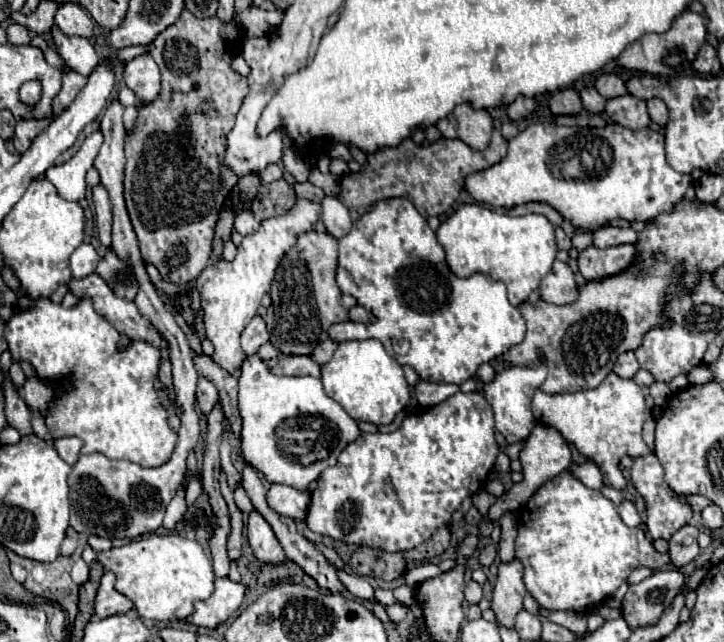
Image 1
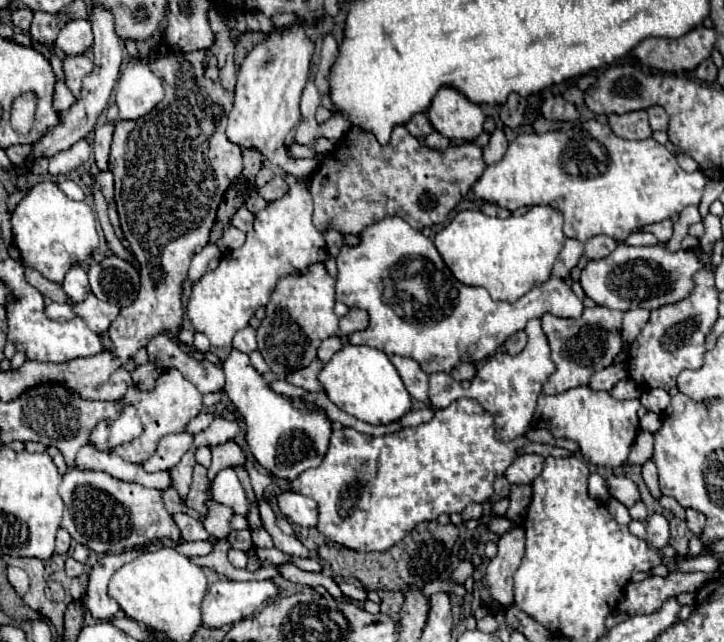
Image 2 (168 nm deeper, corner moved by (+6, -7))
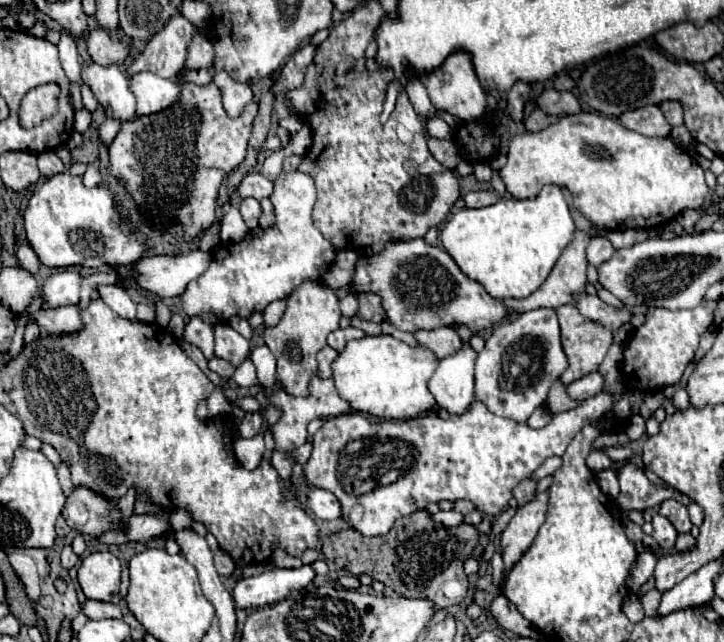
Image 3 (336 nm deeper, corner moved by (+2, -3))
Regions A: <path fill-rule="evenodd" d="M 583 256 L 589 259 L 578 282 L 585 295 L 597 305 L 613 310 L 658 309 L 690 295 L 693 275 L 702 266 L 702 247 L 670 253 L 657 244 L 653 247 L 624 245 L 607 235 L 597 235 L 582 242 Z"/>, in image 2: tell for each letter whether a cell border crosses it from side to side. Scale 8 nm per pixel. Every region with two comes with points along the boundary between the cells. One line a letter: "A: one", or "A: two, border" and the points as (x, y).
A: two, border (621, 243), (606, 256), (589, 260)

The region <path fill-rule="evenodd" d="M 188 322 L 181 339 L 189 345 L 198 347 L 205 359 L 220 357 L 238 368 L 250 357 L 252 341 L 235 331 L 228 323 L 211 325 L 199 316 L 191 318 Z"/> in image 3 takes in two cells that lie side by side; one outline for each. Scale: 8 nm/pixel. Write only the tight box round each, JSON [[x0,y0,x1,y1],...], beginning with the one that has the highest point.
[[181,316,215,360],[212,323,252,368]]

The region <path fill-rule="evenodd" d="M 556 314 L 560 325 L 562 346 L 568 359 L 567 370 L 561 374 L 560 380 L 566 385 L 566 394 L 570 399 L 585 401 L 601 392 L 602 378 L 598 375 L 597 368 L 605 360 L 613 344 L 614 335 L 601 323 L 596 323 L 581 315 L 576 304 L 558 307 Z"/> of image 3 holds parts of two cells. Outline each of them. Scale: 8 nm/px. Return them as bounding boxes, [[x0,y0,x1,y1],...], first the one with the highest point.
[[556,304,614,385],[565,372,602,401]]

